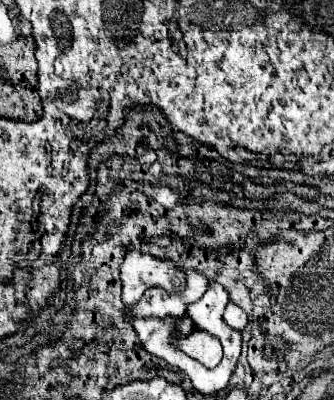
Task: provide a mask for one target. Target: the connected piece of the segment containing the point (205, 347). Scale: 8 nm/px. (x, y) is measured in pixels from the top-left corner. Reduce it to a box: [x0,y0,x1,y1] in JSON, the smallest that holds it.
[176,331,222,367]

